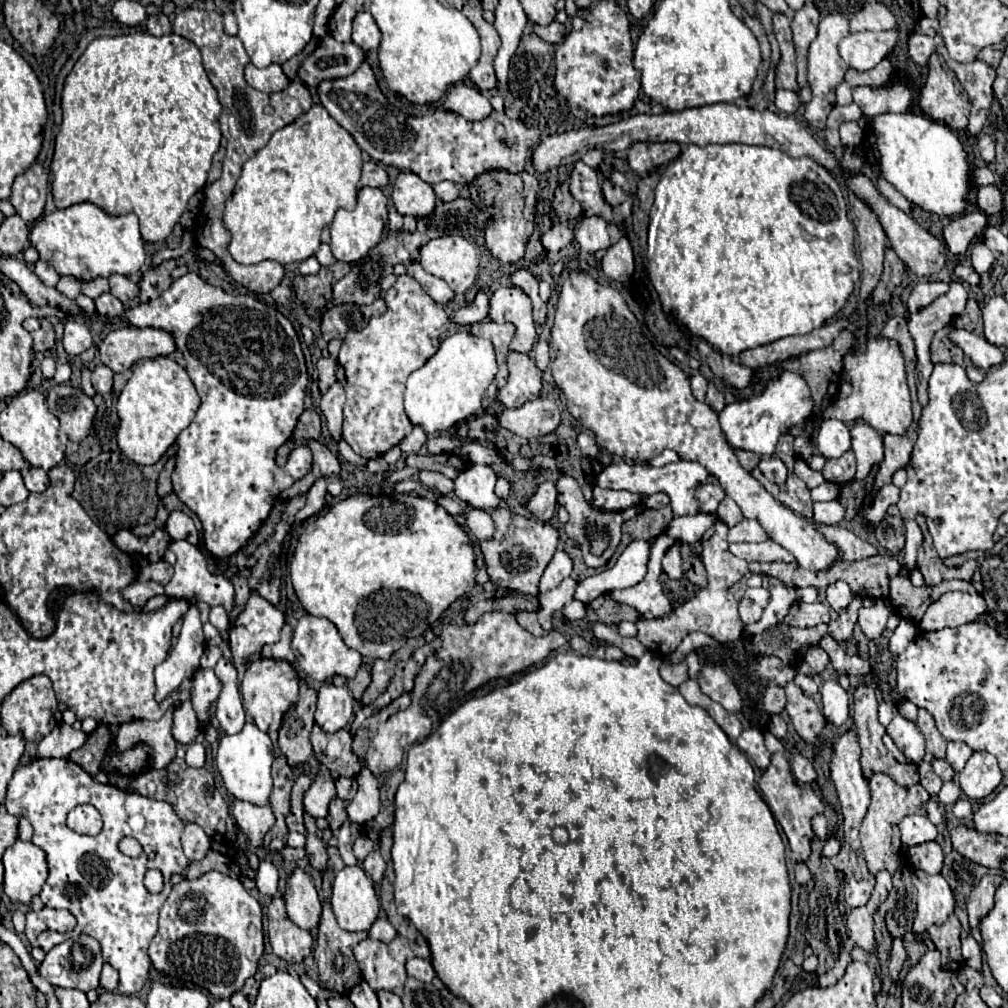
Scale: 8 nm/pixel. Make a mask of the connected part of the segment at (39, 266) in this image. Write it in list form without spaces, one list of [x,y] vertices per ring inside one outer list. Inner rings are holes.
[[[36,262],[36,268],[34,268],[34,272],[38,274],[38,278],[42,280],[42,284],[44,286],[56,286],[58,284],[58,274],[56,274],[56,270],[50,266],[50,264],[46,264],[46,262]]]

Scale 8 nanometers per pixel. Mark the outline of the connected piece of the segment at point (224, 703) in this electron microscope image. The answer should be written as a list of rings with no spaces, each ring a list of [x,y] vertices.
[[[220,658],[214,672],[222,680],[222,692],[216,702],[216,718],[226,734],[238,734],[238,730],[246,724],[246,714],[238,692],[236,668],[226,658]]]

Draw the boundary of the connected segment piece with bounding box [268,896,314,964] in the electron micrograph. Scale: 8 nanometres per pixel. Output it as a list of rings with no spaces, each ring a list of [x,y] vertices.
[[[274,896],[268,906],[268,938],[274,954],[290,964],[300,964],[312,952],[312,934],[288,918],[282,896]]]

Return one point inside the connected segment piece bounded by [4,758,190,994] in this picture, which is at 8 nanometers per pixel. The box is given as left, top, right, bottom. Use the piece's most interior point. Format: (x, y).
(89, 876)

